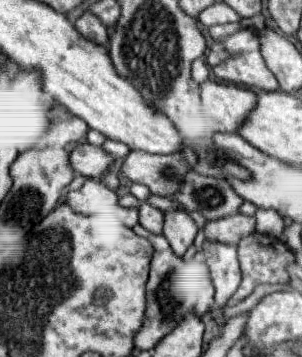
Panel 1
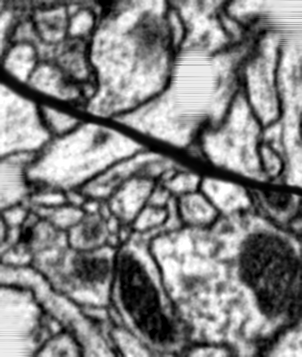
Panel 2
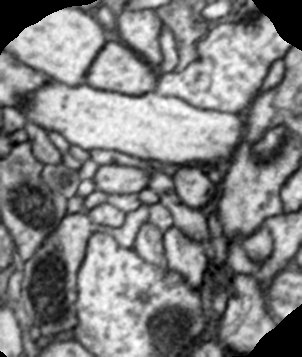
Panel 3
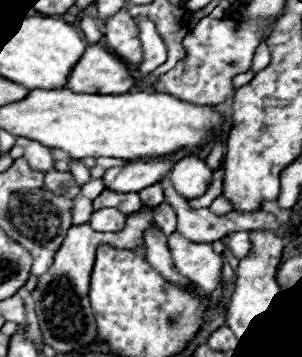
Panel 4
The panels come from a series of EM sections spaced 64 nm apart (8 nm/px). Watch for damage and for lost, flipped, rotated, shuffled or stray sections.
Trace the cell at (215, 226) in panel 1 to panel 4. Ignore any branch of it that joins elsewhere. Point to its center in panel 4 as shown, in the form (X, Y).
(39, 158)

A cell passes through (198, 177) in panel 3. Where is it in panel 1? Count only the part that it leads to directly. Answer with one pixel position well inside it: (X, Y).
(91, 162)

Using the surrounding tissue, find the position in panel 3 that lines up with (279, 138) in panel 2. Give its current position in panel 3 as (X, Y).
(286, 227)

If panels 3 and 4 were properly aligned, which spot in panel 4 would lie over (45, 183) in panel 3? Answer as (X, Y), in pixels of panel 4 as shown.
(46, 194)

